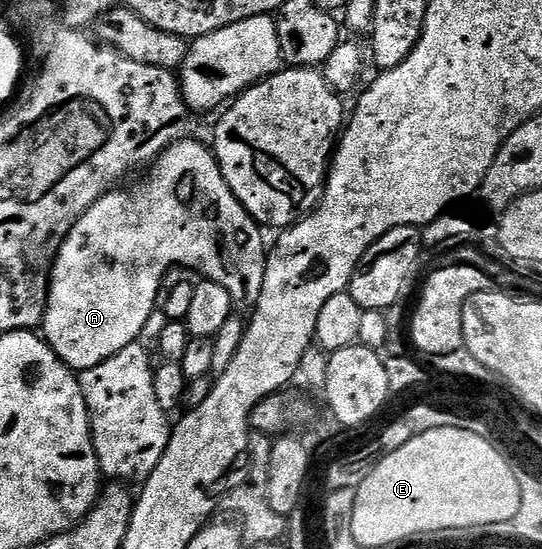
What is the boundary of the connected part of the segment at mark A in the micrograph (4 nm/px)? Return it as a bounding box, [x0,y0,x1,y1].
[40,138,268,372]

